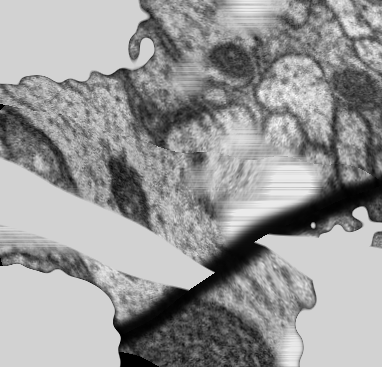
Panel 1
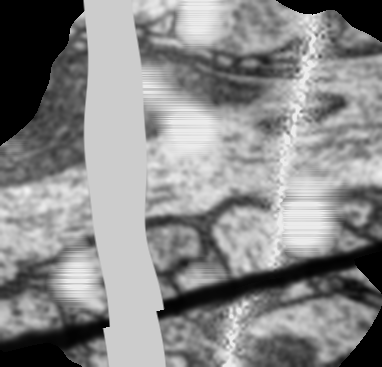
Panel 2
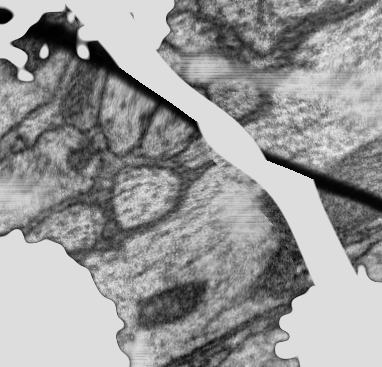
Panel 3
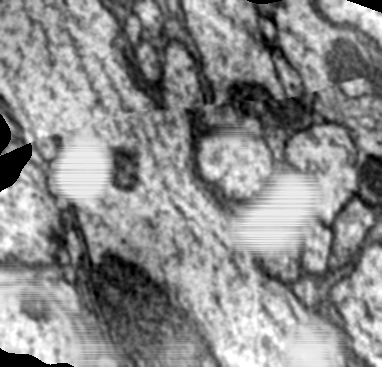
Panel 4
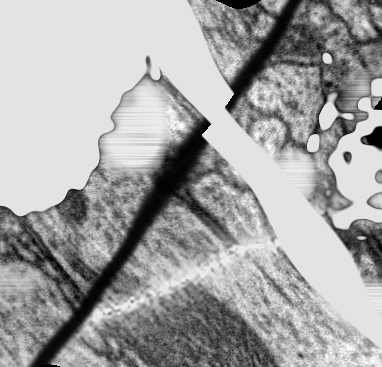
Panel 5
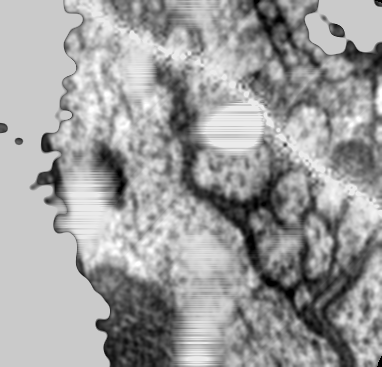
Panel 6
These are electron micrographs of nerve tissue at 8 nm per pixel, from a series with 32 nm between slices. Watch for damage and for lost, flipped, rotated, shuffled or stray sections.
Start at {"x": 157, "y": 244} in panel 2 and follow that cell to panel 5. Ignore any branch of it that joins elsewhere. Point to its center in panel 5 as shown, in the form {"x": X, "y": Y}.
{"x": 236, "y": 209}

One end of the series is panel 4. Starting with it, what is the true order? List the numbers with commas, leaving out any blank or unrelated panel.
4, 6, 1, 3, 5, 2

